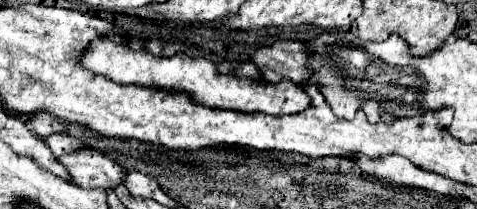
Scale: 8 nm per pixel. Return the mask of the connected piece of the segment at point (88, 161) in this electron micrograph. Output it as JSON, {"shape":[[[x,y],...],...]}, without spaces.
{"shape":[[[80,147],[78,151],[66,153],[58,157],[58,163],[66,167],[70,179],[80,187],[116,187],[122,181],[122,167],[92,147]]]}

